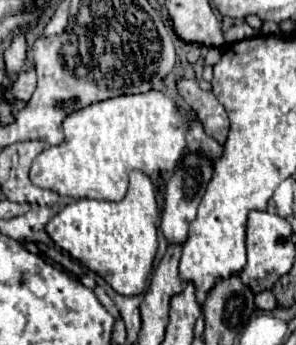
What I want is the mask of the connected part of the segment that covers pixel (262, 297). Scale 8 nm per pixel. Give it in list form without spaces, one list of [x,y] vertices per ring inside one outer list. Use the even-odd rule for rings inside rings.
[[[261,292],[261,294],[257,294],[255,296],[255,306],[257,306],[257,310],[265,310],[265,312],[271,312],[275,306],[277,306],[277,302],[275,302],[275,298],[273,298],[273,292]]]

